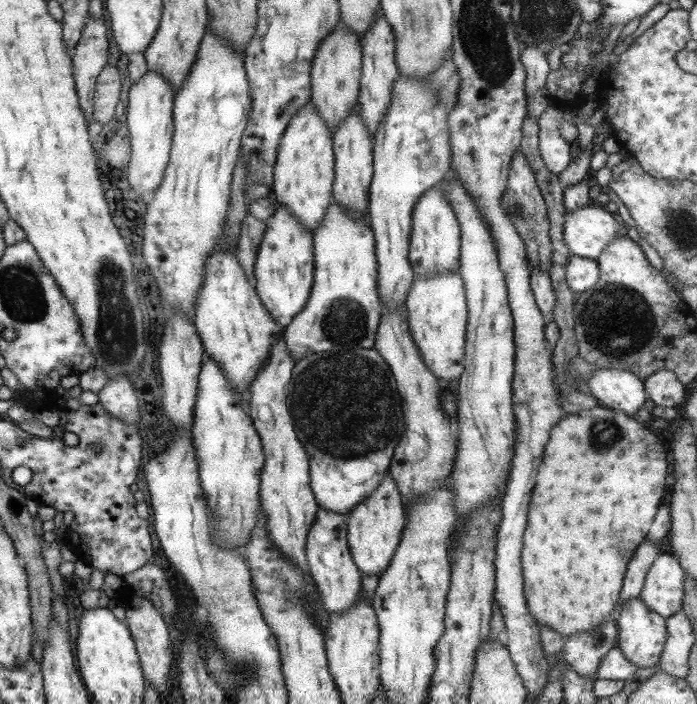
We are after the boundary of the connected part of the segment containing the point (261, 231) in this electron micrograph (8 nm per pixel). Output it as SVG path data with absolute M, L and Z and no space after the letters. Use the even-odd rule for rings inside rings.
M249 212L242 221L241 235L238 239L235 257L242 270L247 274L246 279L250 285L256 285L255 262L259 251L262 237L267 231L266 222L254 218Z

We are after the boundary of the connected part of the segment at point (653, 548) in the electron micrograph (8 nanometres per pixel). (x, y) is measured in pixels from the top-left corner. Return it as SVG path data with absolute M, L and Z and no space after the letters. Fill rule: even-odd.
M646 536L640 546L636 548L632 560L627 565L627 571L623 580L620 591L620 600L617 602L616 608L612 613L612 618L617 620L620 616L620 609L625 600L636 598L645 583L646 574L650 570L656 558L666 550L661 544L652 544L651 540Z

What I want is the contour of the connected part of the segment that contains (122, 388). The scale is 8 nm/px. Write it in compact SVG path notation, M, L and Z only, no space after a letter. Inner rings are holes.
M117 376L111 378L108 384L98 393L99 401L104 408L116 418L138 426L140 415L135 388L129 377Z

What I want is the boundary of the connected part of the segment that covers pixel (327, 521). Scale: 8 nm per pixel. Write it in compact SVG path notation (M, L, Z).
M318 508L316 521L307 536L306 558L310 565L309 574L315 582L325 611L330 615L340 615L341 612L346 612L355 606L362 590L362 574L354 565L354 559L348 547L346 516Z

